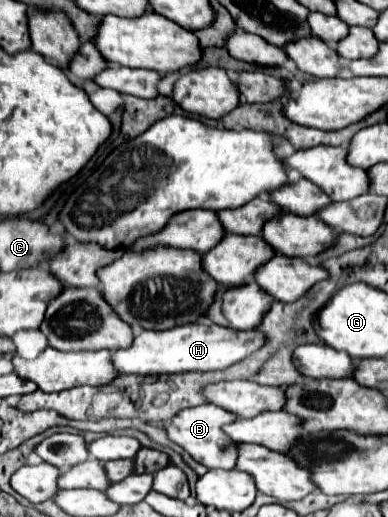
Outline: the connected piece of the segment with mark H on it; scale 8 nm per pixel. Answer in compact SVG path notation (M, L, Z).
M186 324L164 332L144 330L126 350L116 350L112 360L120 374L176 374L176 372L214 372L242 362L260 346L266 336L260 330L228 330L218 324Z

